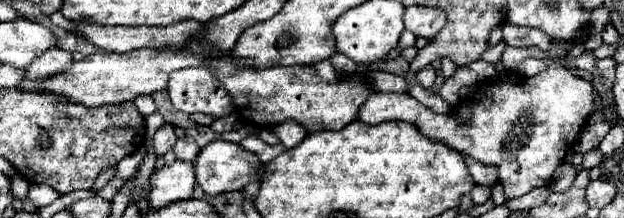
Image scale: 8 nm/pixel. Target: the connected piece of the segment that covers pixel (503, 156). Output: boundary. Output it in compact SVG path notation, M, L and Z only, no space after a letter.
M545 52L545 64L547 70L525 78L519 76L513 70L501 70L495 72L495 76L483 84L479 84L469 98L471 106L465 106L471 110L471 118L467 122L459 122L457 114L435 114L421 102L417 102L409 94L387 94L387 92L373 92L365 104L359 110L359 120L365 124L381 124L387 120L405 120L415 124L425 136L431 136L435 140L445 142L447 146L459 150L461 154L473 156L481 164L495 164L499 168L499 180L505 186L505 196L507 198L517 198L523 196L535 188L549 186L553 172L563 164L563 158L571 150L573 142L577 140L581 126L589 118L593 110L593 86L589 80L577 78L569 72L565 64L561 64L561 58L555 54Z

